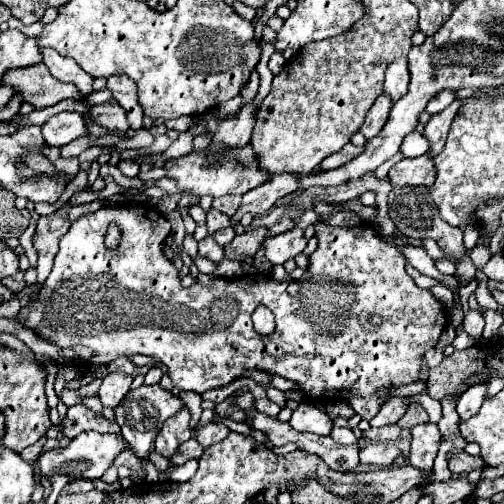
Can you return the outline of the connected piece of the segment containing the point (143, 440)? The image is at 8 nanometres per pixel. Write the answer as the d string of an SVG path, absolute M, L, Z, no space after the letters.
M140 385L138 389L128 391L128 395L116 405L114 415L116 415L116 423L120 425L120 433L128 441L130 449L140 459L146 459L154 451L154 439L162 423L168 417L172 417L176 411L180 411L180 407L184 407L180 397L174 397L170 391L164 391L160 385Z

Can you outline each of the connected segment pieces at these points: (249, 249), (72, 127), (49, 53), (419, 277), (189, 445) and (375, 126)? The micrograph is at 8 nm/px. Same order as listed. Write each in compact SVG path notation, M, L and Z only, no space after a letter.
M258 227L258 229L246 231L242 235L236 235L234 241L224 247L224 251L226 251L224 255L228 259L236 259L236 261L242 261L246 257L252 257L260 249L262 241L268 239L270 235L272 235L270 227Z
M74 111L58 113L42 125L44 141L48 145L56 145L56 147L62 147L62 145L70 143L70 141L82 137L84 133L88 133L86 121L80 113L74 113Z
M40 47L40 53L42 53L44 65L56 79L60 79L64 83L74 83L78 87L78 91L84 95L92 93L94 77L90 77L86 71L82 71L82 67L74 59L62 57L58 51L54 51L50 47Z
M406 261L406 271L420 288L431 288L434 285L439 284L436 279L421 274L418 270L413 268L408 261Z
M192 437L192 439L184 441L184 443L178 447L178 451L170 457L170 463L172 463L172 465L184 465L188 459L200 459L202 453L204 453L204 449L202 449L200 443L196 443L196 439Z
M380 95L380 97L376 99L376 103L372 105L372 109L366 113L364 125L362 125L362 129L360 129L360 133L362 133L366 139L372 139L372 137L376 137L376 135L382 131L386 119L388 119L388 113L390 113L390 109L392 109L392 105L394 105L394 103L392 103L392 99L390 99L388 95Z

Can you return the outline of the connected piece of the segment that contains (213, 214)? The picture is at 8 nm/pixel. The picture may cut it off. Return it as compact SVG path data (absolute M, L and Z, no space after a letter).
M214 209L208 213L208 221L206 221L208 235L212 235L212 233L216 233L216 231L228 227L228 225L230 225L230 217L228 215L224 215L220 211L214 211Z

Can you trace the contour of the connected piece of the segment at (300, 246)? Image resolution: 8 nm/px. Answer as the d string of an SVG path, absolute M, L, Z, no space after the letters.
M294 227L284 235L276 235L276 239L268 239L268 243L264 243L264 255L272 265L280 265L296 257L300 251L304 251L304 247L306 247L304 229Z

